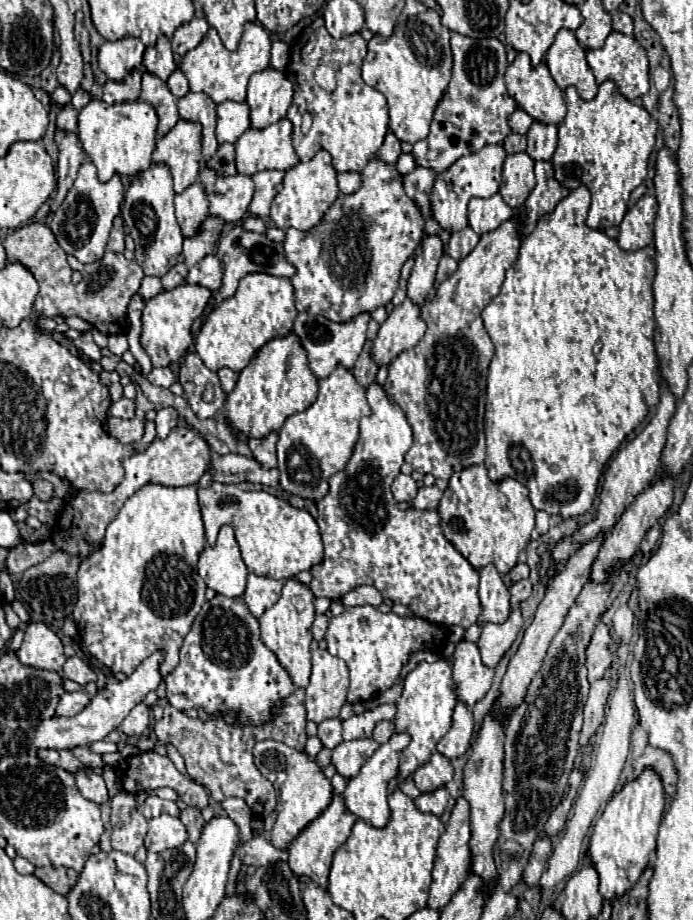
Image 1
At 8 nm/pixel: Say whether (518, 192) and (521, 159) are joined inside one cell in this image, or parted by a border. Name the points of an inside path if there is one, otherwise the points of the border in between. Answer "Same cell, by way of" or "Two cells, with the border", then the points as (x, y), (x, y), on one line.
Same cell, by way of (519, 190)

